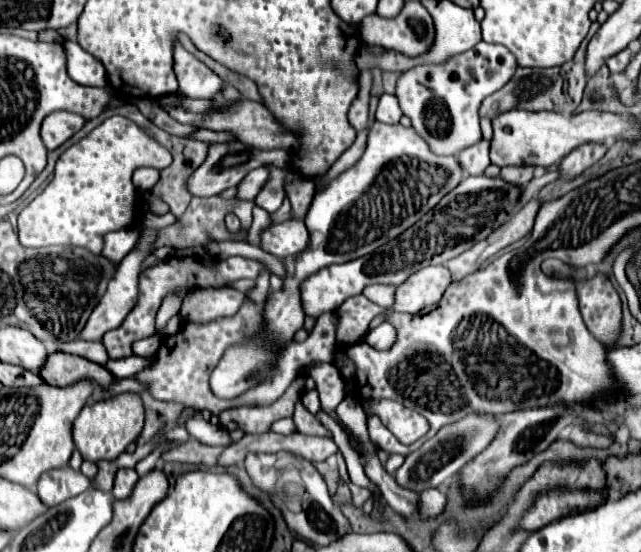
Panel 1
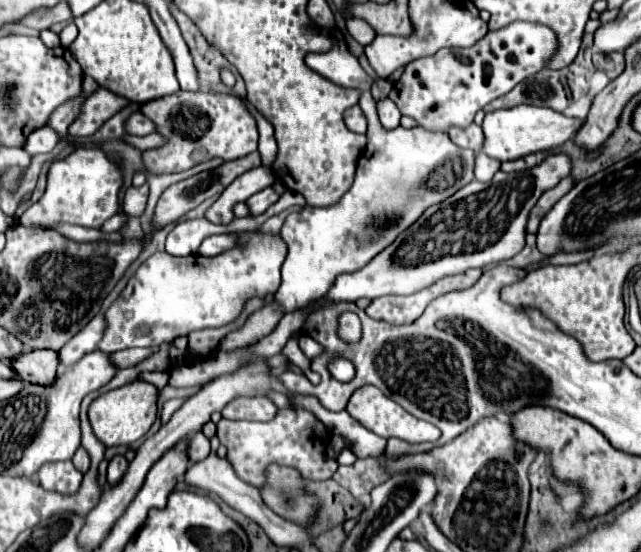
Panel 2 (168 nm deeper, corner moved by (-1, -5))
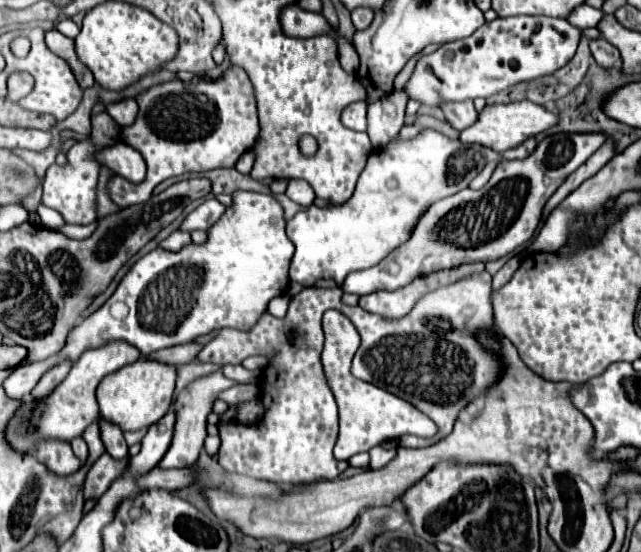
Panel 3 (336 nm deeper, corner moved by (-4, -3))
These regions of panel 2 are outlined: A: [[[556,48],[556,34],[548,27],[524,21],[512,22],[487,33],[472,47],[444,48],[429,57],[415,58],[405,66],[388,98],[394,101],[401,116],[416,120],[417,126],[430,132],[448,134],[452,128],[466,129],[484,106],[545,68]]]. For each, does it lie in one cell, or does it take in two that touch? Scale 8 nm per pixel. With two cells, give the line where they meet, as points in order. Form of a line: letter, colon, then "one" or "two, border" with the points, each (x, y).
A: one

